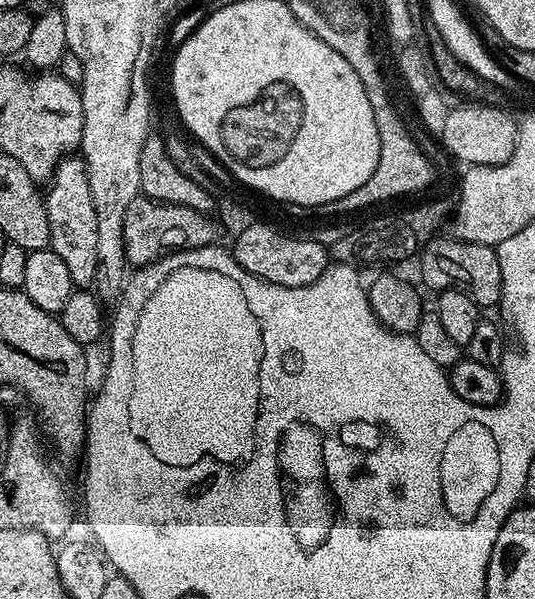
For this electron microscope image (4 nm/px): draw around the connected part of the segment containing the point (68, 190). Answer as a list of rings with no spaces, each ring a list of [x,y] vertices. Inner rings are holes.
[[[64,157],[55,166],[49,186],[51,188],[45,191],[45,202],[49,217],[50,250],[55,251],[61,261],[65,261],[65,269],[69,269],[72,284],[79,289],[86,288],[96,282],[95,270],[99,264],[97,209],[93,209],[93,193],[89,189],[87,164],[79,157]]]

